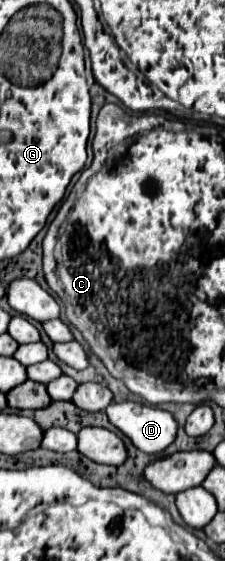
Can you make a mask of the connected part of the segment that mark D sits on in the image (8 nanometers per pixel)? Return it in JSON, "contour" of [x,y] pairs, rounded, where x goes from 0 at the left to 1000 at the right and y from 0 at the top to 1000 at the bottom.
{"contour":[[[596,715],[489,718],[480,750],[640,807],[729,804],[782,779],[782,750],[747,733]]]}

